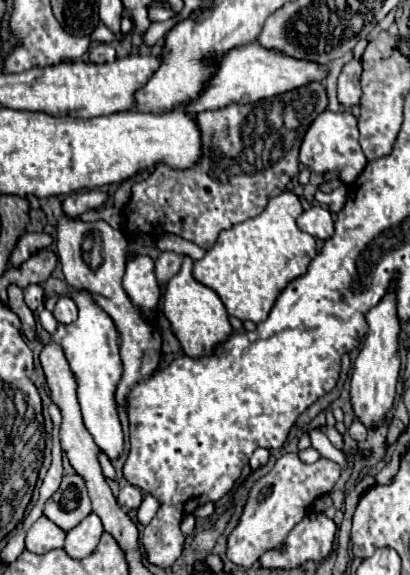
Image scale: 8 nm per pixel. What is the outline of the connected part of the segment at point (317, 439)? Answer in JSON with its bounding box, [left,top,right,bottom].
[310,430,346,470]

